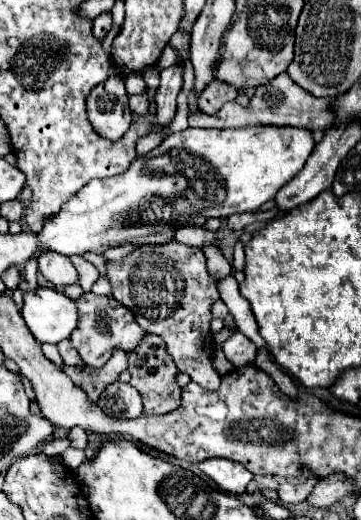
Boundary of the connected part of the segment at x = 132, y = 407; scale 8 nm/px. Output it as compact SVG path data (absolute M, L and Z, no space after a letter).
M121 381L111 383L103 391L103 395L99 397L97 403L103 409L103 413L107 413L111 417L119 417L119 419L123 419L123 417L133 419L143 413L141 395L129 383L121 383Z

